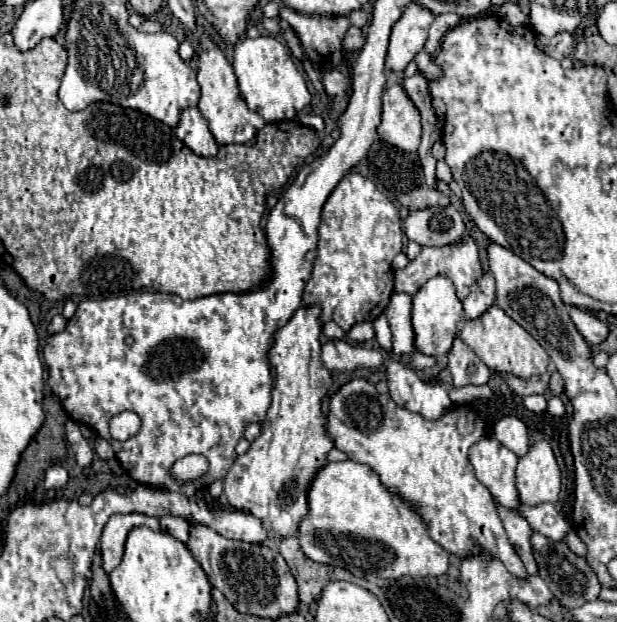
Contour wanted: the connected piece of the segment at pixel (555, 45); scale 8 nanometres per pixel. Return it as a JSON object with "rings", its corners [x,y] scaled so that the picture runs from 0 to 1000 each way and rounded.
{"rings":[[[916,50],[903,53],[900,59],[893,61],[870,55],[869,71],[887,88],[893,88],[893,92],[900,92],[906,98],[932,82],[932,63],[929,63],[925,53],[916,53]]]}

